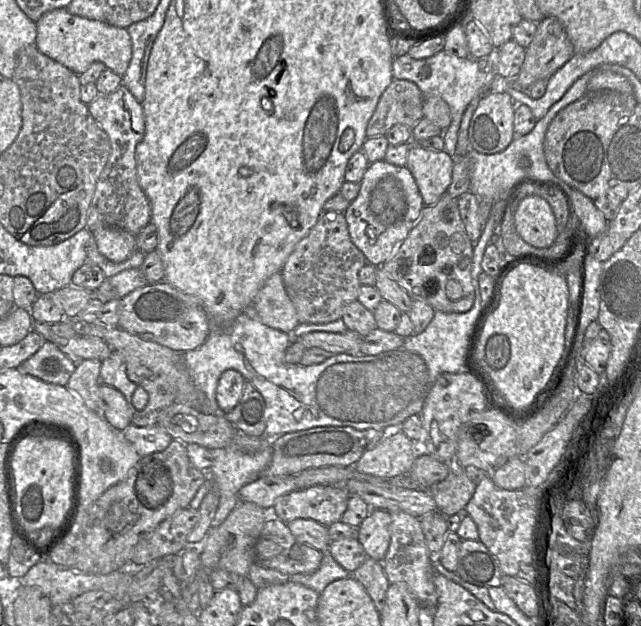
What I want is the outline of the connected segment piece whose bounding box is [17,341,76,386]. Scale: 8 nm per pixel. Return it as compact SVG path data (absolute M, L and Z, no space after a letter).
M45 341L43 346L17 369L44 382L67 386L76 365L56 345Z

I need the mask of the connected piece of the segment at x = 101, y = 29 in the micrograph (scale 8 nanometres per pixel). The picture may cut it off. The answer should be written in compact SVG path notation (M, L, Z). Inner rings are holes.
M65 8L45 13L35 24L37 49L77 75L84 73L94 62L103 63L121 77L126 73L132 58L132 43L127 28L73 15Z

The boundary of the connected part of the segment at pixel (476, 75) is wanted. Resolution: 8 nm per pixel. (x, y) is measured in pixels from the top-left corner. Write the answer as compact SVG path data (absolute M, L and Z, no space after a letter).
M446 51L424 59L414 59L408 54L394 57L392 61L393 79L404 79L415 83L423 94L438 94L449 106L451 123L443 131L444 151L451 157L455 156L458 141L458 130L462 116L470 102L479 97L479 91L486 84L487 72L478 68L474 58L459 58Z

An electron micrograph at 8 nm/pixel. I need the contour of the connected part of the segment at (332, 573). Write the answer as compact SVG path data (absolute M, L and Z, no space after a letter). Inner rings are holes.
M329 551L322 552L321 564L315 572L290 575L288 581L302 584L320 594L330 583L352 576L333 559Z

